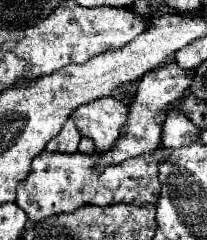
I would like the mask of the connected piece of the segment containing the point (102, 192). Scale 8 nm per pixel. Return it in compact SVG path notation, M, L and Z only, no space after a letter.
M161 146L153 154L129 158L127 162L107 166L103 172L97 172L97 154L63 154L63 152L41 152L33 158L31 170L27 174L27 180L23 180L17 186L17 206L25 210L31 222L41 222L53 214L61 212L73 212L81 208L83 204L95 204L95 206L109 206L117 202L145 206L145 204L157 204L161 184L157 180L157 168L163 160L169 158L169 150L163 150Z

